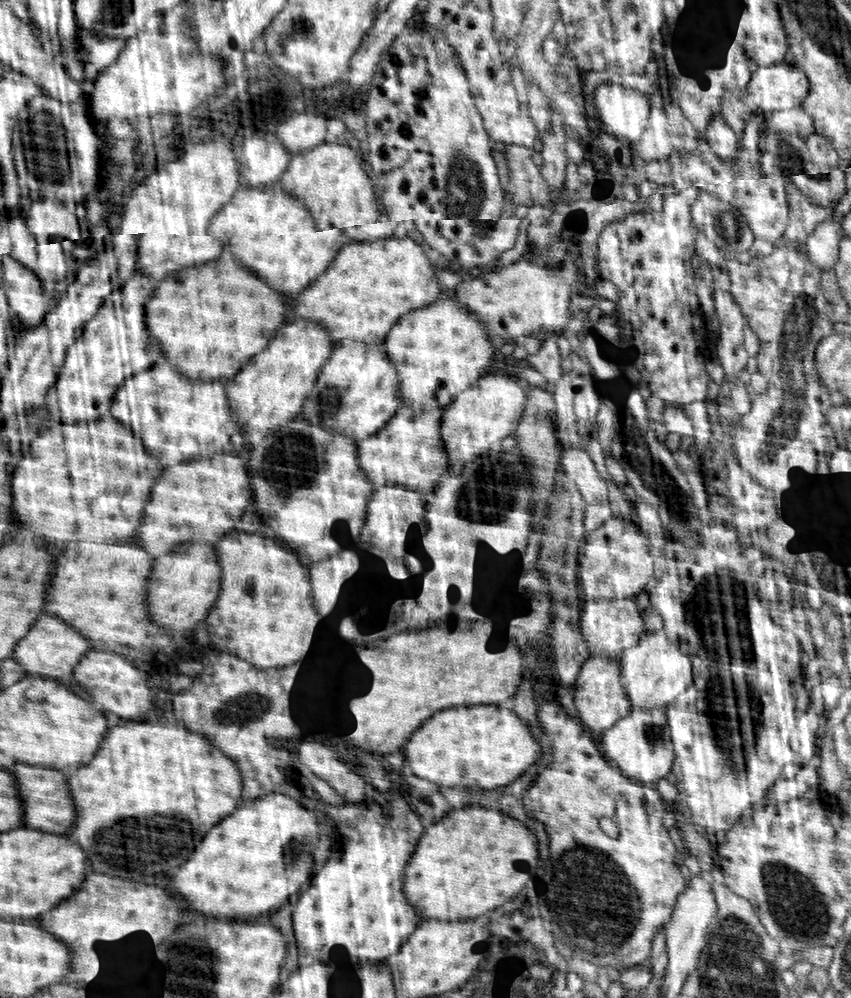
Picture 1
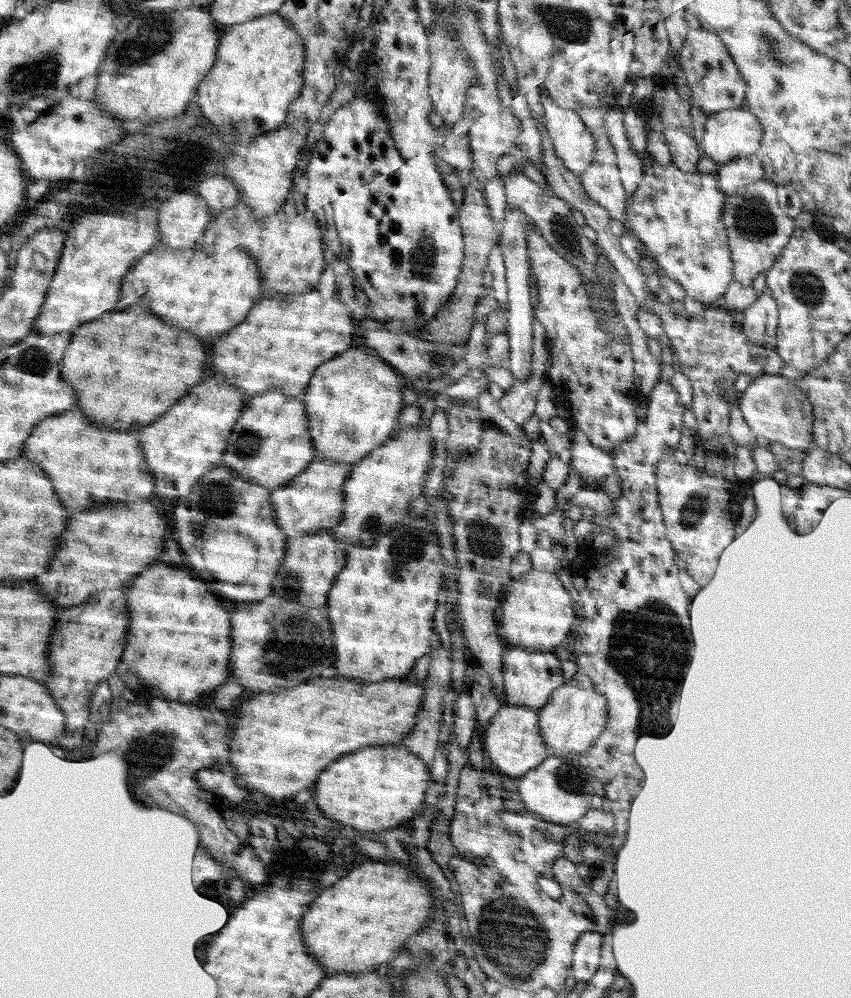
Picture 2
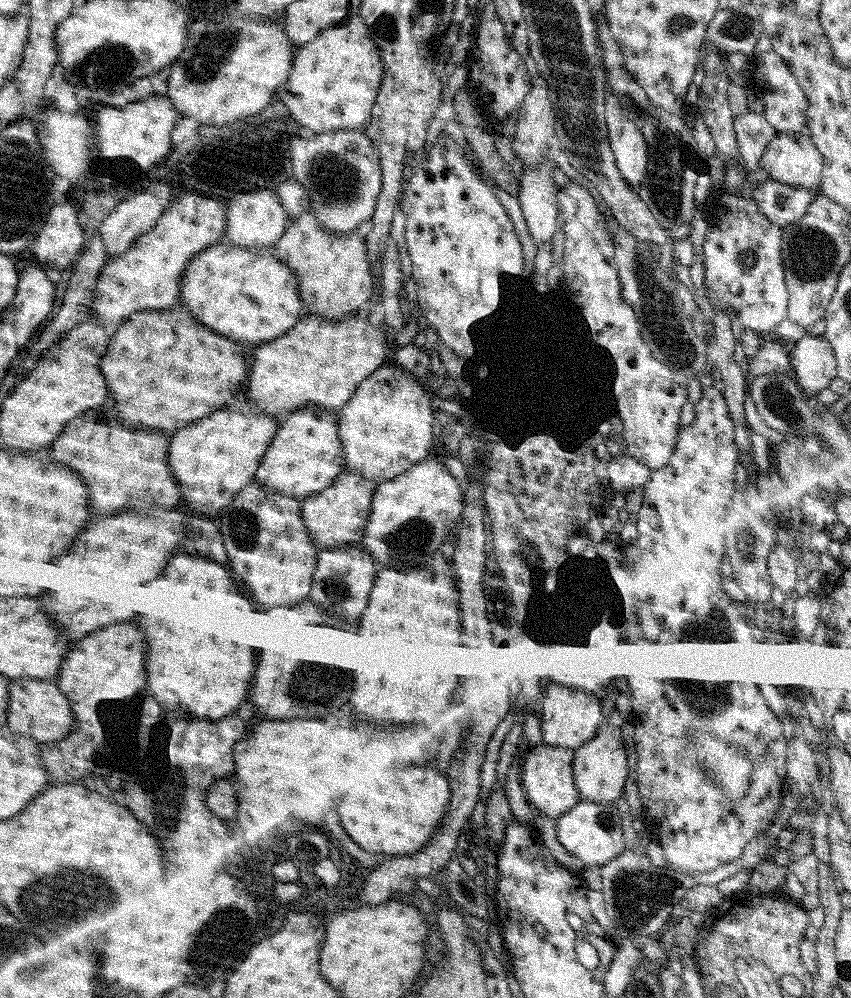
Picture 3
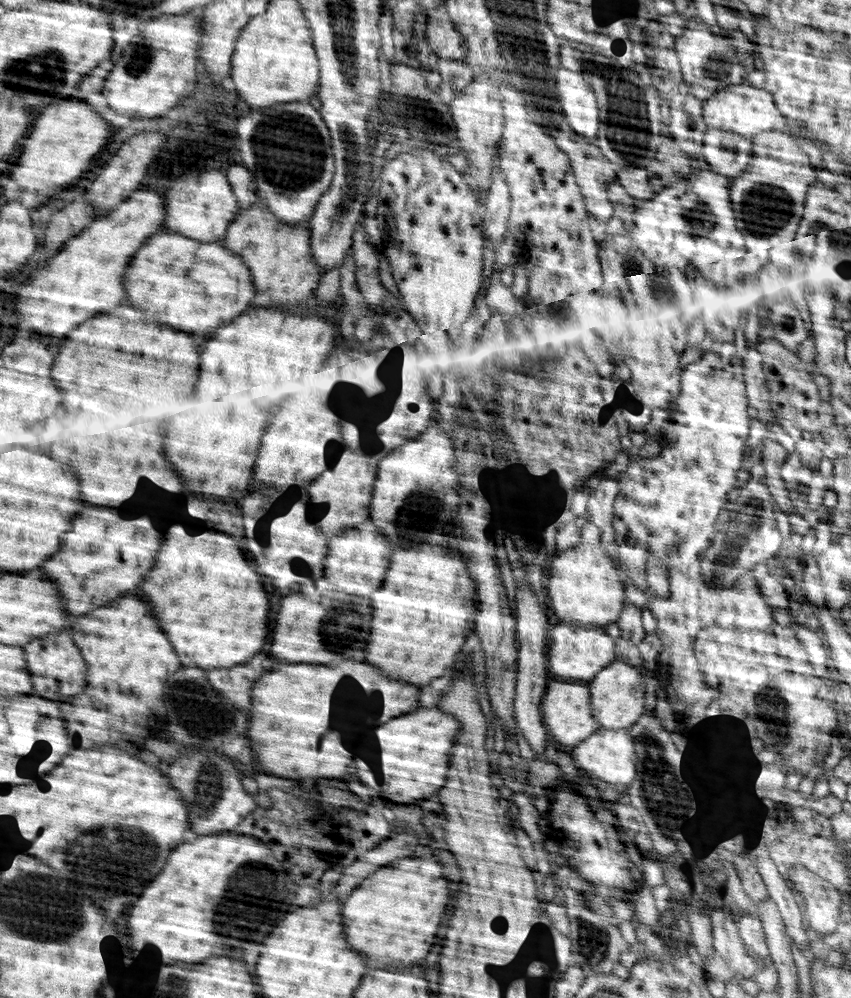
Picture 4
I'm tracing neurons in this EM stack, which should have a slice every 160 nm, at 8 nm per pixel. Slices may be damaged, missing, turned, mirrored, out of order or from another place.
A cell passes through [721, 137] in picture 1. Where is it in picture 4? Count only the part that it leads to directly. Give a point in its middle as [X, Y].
[708, 65]

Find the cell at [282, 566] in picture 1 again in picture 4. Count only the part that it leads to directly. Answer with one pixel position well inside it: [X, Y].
[216, 605]

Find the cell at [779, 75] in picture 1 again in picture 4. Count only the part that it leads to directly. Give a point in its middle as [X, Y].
[743, 109]

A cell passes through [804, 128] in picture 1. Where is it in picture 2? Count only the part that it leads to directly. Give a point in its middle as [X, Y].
[732, 176]

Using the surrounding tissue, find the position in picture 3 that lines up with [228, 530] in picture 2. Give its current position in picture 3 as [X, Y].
[278, 524]

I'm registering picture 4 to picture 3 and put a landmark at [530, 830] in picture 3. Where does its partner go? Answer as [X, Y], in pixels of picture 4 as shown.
[564, 754]

